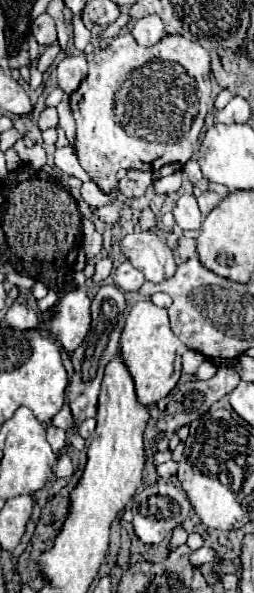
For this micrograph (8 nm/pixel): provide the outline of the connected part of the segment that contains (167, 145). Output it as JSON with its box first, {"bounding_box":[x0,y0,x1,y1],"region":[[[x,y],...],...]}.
{"bounding_box":[69,32,211,224],"region":[[[127,32],[113,38],[109,46],[101,48],[91,58],[89,74],[79,84],[79,88],[71,94],[69,104],[71,104],[73,118],[77,122],[75,150],[79,162],[89,172],[89,176],[99,184],[99,188],[105,188],[103,192],[115,198],[111,206],[95,208],[97,218],[101,218],[107,224],[115,224],[119,218],[119,210],[127,200],[117,190],[111,190],[115,186],[115,172],[119,168],[157,172],[165,164],[187,162],[191,158],[197,140],[195,134],[203,128],[209,100],[211,100],[209,52],[201,44],[191,42],[179,34],[167,34],[155,46],[143,48]]]}

